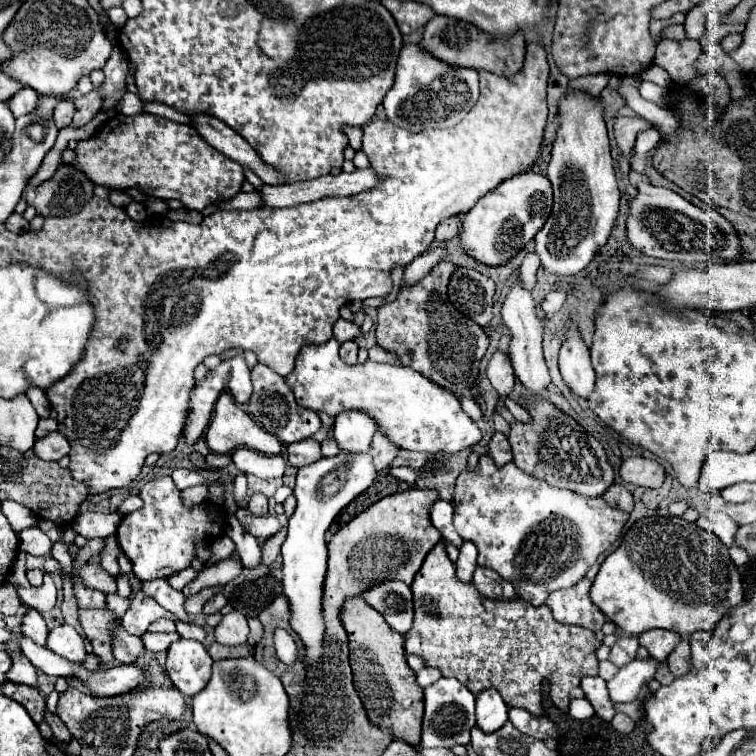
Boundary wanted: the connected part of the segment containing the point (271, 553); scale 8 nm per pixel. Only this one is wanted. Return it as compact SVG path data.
M286 529L278 531L276 535L272 535L272 537L264 543L264 547L262 547L262 563L264 563L264 565L274 563L274 559L280 555L280 547L282 547L284 539L286 539Z

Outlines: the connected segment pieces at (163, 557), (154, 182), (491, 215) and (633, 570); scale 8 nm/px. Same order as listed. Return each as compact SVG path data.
M170 475L146 481L138 495L142 497L144 507L122 519L116 537L120 549L132 563L134 575L142 583L150 579L170 577L182 569L188 569L196 559L196 543L212 543L220 539L228 529L230 513L224 507L212 505L208 501L186 507L180 497L180 489Z
M118 113L104 123L100 135L78 141L74 163L96 185L110 189L134 187L150 197L178 199L184 207L196 211L232 199L242 191L242 183L246 181L242 165L210 147L194 127L150 113L132 117Z
M526 171L502 181L496 189L486 193L470 213L462 217L460 241L462 247L480 263L500 265L514 257L528 241L534 239L538 229L546 223L552 211L552 185L542 173Z
M650 515L636 521L620 547L604 559L590 587L590 597L592 603L628 635L640 635L648 629L670 629L684 637L700 629L712 631L732 607L742 603L742 577L728 555L728 547L714 533L682 517Z

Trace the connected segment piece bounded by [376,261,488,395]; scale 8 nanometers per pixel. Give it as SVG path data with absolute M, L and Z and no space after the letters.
M440 261L416 285L402 287L394 301L378 307L376 341L430 381L454 393L468 393L478 379L478 365L488 349L488 335L480 325L458 313L448 301L446 287L454 271L450 261Z

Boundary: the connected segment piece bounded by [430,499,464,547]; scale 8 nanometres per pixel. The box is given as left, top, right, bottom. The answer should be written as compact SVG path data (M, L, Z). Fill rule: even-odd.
M438 499L438 501L432 505L432 509L430 509L430 521L432 521L432 525L442 533L442 539L444 539L446 543L452 543L452 545L460 547L460 545L464 543L464 539L456 533L454 525L452 525L452 517L454 517L454 507L452 507L452 503L448 503L448 501Z

